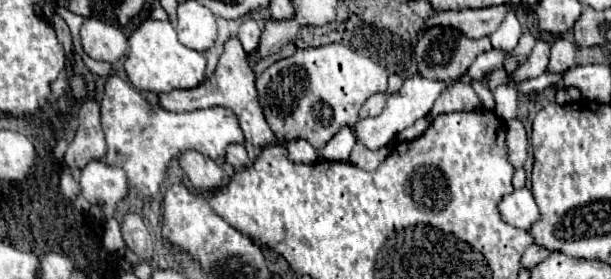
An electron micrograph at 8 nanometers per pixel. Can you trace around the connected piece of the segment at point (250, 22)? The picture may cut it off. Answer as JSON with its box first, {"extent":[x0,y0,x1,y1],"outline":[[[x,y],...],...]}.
{"extent":[238,18,260,52],"outline":[[[244,18],[242,24],[240,24],[240,30],[238,30],[238,38],[244,46],[246,52],[254,52],[258,48],[258,42],[260,42],[260,26],[256,24],[254,18]]]}

